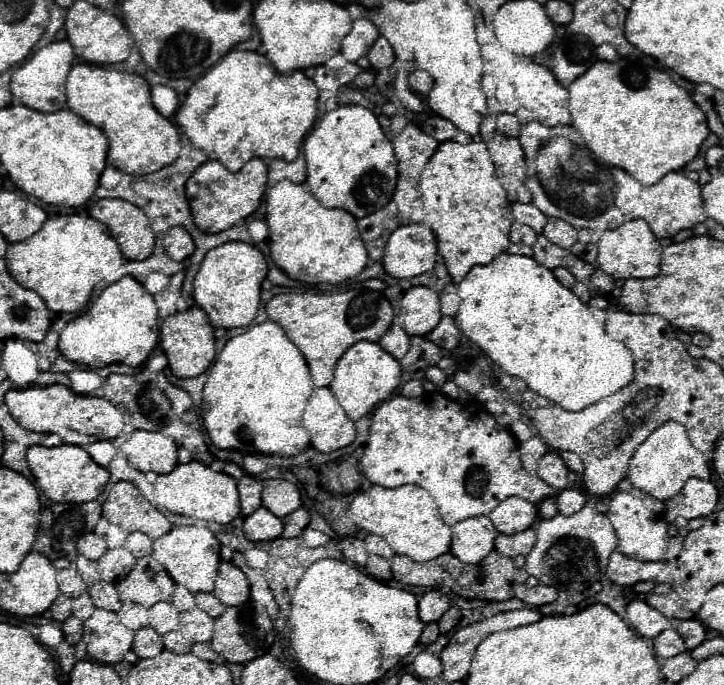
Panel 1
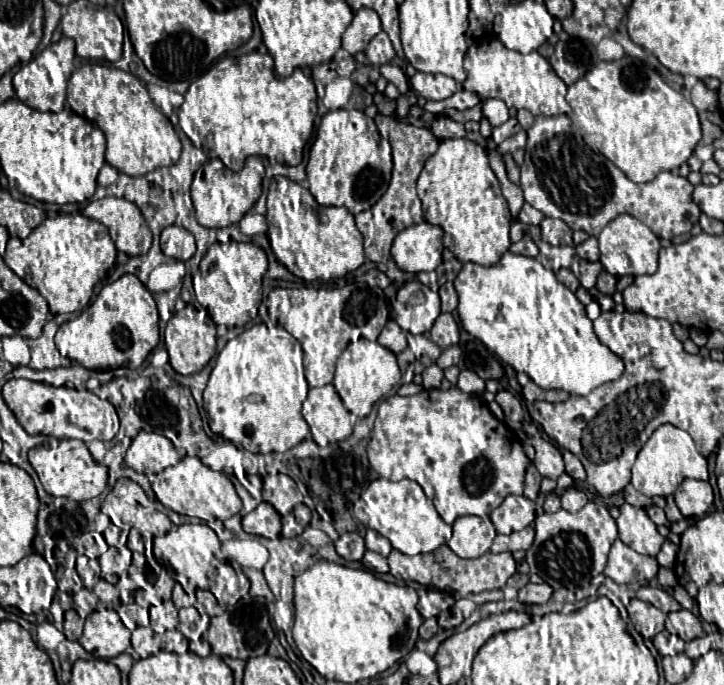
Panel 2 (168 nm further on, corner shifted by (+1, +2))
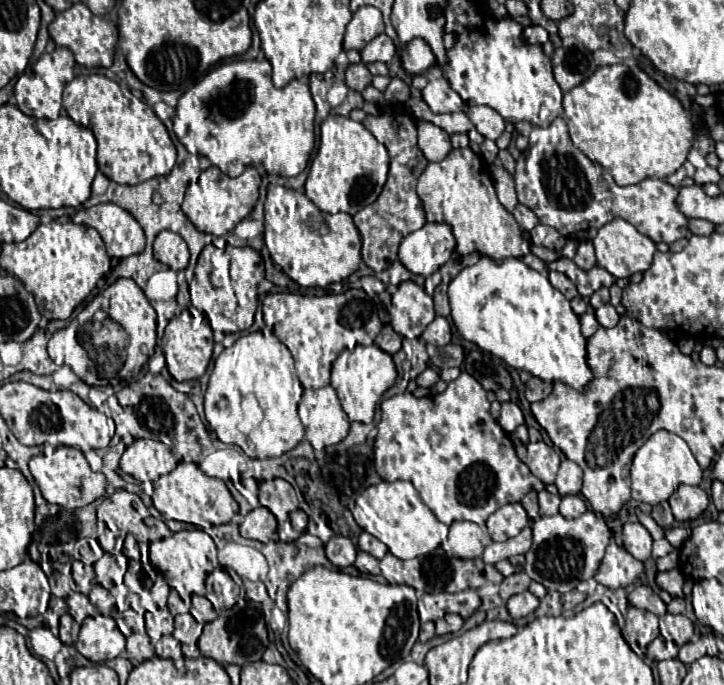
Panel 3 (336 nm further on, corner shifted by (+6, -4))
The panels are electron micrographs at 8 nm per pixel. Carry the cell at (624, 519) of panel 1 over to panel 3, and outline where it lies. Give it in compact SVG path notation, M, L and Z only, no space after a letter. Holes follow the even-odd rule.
M625 523L623 525L623 547L639 561L647 561L651 557L651 535L641 523Z

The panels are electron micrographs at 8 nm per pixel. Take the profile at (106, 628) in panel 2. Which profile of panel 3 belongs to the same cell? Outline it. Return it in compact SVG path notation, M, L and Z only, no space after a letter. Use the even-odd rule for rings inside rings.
M87 617L81 625L75 649L91 663L105 663L123 653L125 637L111 617Z

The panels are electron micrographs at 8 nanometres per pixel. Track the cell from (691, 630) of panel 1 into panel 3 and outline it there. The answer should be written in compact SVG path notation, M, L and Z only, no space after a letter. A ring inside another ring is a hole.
M667 613L663 619L667 623L667 629L669 629L671 637L675 639L675 643L679 647L685 645L693 637L693 623L685 615L671 615L671 613Z

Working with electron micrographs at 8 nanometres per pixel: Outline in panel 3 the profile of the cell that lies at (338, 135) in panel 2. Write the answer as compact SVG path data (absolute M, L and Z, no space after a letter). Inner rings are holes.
M329 115L321 123L319 149L309 167L305 195L325 213L343 211L355 215L379 197L387 181L387 171L389 155L363 123L341 115Z

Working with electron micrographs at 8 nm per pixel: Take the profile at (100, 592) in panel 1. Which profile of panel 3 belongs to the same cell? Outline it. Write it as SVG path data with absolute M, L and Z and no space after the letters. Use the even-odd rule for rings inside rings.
M95 585L89 593L89 599L97 608L100 614L104 616L111 616L115 609L115 598L107 590L100 585Z

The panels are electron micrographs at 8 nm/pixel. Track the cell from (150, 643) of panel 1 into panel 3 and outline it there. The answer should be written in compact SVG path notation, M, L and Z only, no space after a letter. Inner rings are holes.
M131 633L127 637L127 659L133 665L139 665L147 659L155 657L155 647L149 641L147 633Z

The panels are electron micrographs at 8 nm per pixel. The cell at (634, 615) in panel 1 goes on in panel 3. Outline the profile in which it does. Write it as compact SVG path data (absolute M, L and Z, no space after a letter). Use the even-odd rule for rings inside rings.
M631 606L625 621L623 638L637 655L644 657L647 646L660 635L659 618L651 612Z

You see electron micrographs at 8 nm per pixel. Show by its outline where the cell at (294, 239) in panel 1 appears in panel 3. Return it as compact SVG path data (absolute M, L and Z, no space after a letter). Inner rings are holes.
M281 185L267 187L265 245L271 259L301 287L325 287L347 279L361 261L361 237L347 213L325 213L305 193Z

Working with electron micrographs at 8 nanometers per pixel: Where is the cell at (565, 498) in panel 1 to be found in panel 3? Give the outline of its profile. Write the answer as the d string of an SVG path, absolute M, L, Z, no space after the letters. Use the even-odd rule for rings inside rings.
M567 495L561 499L561 507L559 507L559 513L567 519L573 519L573 517L579 517L583 515L583 511L587 511L587 505L581 497L577 495Z

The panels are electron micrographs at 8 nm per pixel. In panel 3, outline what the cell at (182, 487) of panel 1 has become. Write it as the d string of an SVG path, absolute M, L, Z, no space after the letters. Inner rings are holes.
M179 463L171 473L161 475L155 483L153 505L163 515L163 519L175 519L201 527L201 517L211 525L229 523L239 511L239 505L231 497L227 485L221 479L207 477L195 463Z

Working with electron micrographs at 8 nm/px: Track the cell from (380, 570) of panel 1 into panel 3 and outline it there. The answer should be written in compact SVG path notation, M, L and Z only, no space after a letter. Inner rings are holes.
M363 551L357 553L355 567L357 567L363 575L379 575L379 573L381 573L381 571L379 571L379 561L377 561L373 555L363 553Z

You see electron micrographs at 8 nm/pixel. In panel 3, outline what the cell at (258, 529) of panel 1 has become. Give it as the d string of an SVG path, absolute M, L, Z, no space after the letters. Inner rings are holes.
M257 507L239 525L239 531L247 539L267 543L273 539L275 531L277 531L277 519L273 517L273 513L267 507Z

